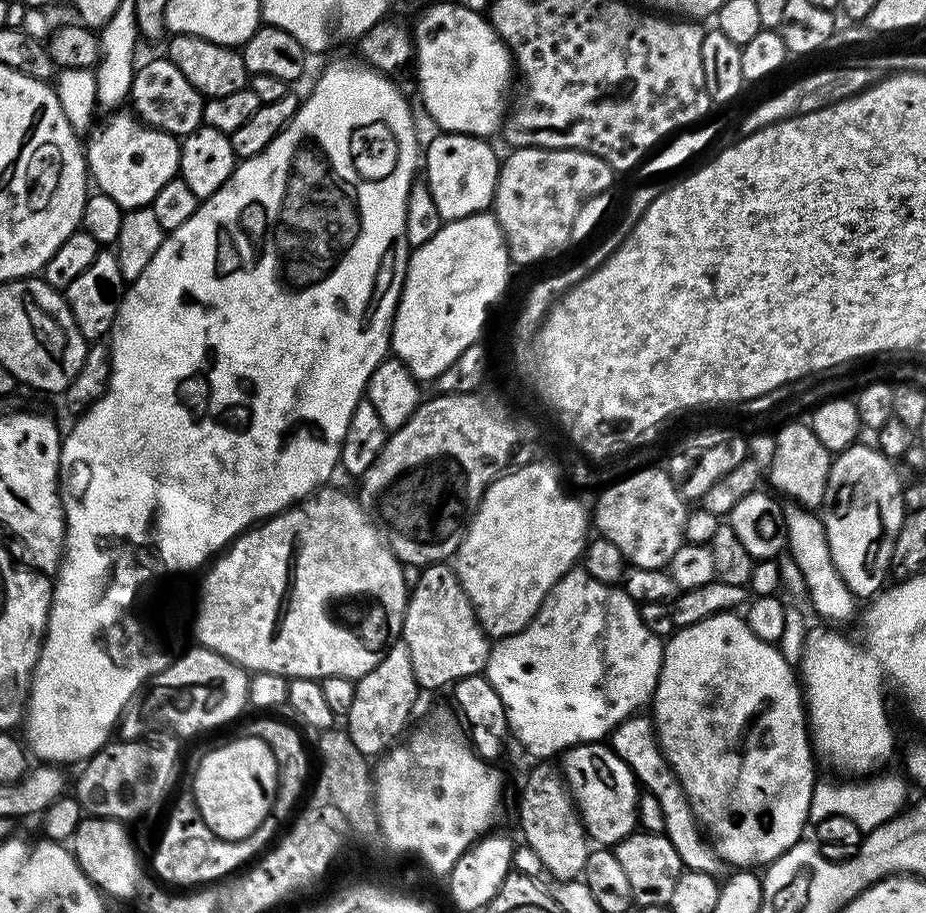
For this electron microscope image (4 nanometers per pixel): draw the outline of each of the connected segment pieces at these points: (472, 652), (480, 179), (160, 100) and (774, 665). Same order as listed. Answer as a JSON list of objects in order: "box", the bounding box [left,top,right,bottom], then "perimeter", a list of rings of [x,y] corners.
[{"box":[402,563,492,689],"perimeter":[[[451,563],[430,564],[411,585],[404,611],[402,643],[410,650],[414,678],[421,689],[455,685],[467,676],[479,676],[487,669],[492,649],[490,637],[474,614],[455,567]]]},{"box":[422,132,501,221],"perimeter":[[[440,132],[422,152],[422,176],[434,198],[441,221],[461,220],[488,212],[496,199],[501,157],[496,157],[487,139],[461,132]]]},{"box":[130,56,204,138],"perimeter":[[[160,56],[137,69],[136,75],[132,79],[132,90],[130,102],[134,104],[135,115],[149,127],[158,128],[161,131],[170,133],[177,138],[183,138],[194,133],[203,125],[204,116],[204,97],[200,92],[194,90],[186,76],[167,57]]]},{"box":[650,611,816,870],"perimeter":[[[735,611],[716,613],[705,620],[694,622],[693,625],[677,627],[664,644],[664,661],[660,667],[660,677],[650,701],[650,715],[656,726],[656,740],[660,743],[662,754],[679,780],[688,806],[692,809],[696,823],[706,833],[707,843],[713,852],[720,857],[725,865],[736,864],[737,869],[748,870],[752,864],[767,866],[778,859],[786,850],[800,843],[805,835],[804,824],[809,823],[808,811],[812,791],[816,789],[816,764],[814,749],[810,743],[808,721],[802,699],[802,688],[798,683],[797,673],[788,665],[788,660],[779,652],[776,644],[768,644],[754,630],[750,630],[747,619]]]}]

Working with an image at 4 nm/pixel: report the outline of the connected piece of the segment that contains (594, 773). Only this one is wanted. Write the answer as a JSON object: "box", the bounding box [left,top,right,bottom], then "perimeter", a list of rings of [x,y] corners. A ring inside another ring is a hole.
{"box":[558,743,638,846],"perimeter":[[[607,743],[576,744],[565,748],[559,757],[558,767],[589,841],[596,843],[597,840],[600,846],[614,846],[631,832],[637,831],[638,781],[628,763],[618,758]]]}

